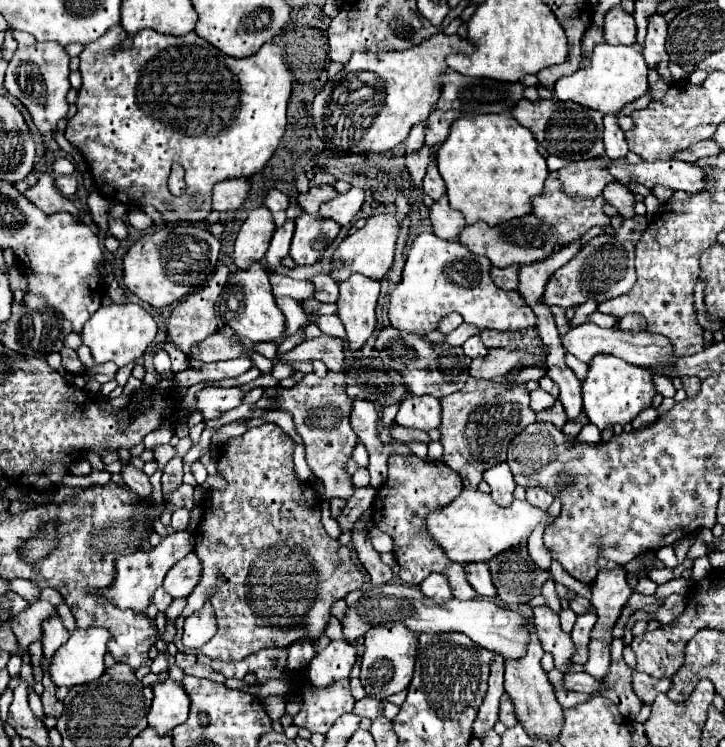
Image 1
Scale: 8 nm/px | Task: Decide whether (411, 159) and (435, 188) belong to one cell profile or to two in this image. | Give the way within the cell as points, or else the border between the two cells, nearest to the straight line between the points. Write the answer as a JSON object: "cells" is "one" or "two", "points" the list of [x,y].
{"cells":"two","points":[[419,189],[422,185],[430,158],[434,156]]}

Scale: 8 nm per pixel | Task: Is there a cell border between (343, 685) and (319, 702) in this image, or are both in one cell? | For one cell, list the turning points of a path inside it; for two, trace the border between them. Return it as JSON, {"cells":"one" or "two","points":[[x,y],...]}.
{"cells":"one","points":[[332,695]]}

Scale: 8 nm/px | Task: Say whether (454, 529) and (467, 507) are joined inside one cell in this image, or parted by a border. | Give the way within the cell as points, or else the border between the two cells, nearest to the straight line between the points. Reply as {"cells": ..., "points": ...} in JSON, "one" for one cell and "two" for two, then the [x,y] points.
{"cells":"one","points":[[456,519]]}

